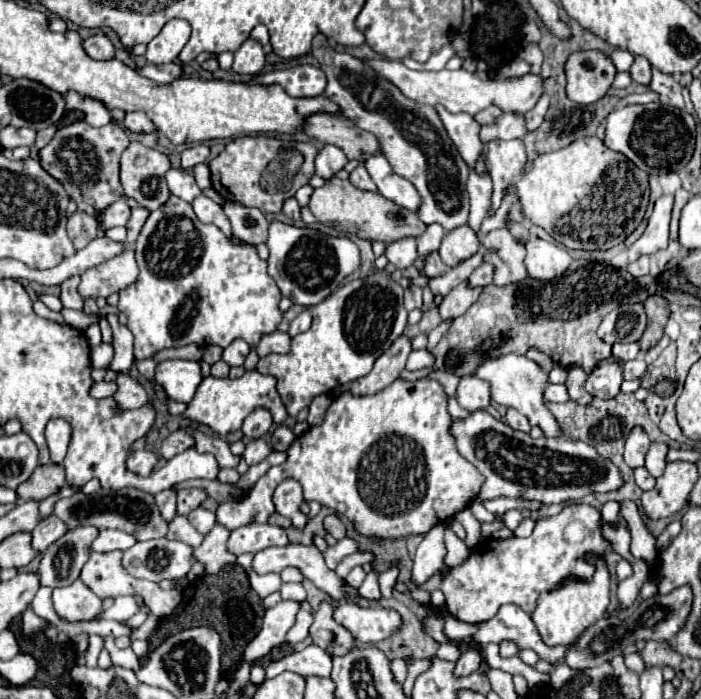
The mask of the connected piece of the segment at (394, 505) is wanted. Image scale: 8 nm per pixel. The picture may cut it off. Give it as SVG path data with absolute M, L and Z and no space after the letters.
M430 377L418 381L396 379L384 391L364 399L342 399L342 395L334 397L326 411L324 423L310 427L302 437L296 437L288 449L286 463L270 467L268 473L258 479L246 501L240 505L234 501L220 503L216 513L218 523L230 531L248 523L266 523L274 513L272 493L276 485L292 477L302 483L306 501L314 499L320 505L350 517L360 535L408 537L412 533L426 533L436 523L442 523L460 509L468 507L478 497L478 491L484 483L484 475L458 453L450 427L452 417L448 413L448 395L444 387Z

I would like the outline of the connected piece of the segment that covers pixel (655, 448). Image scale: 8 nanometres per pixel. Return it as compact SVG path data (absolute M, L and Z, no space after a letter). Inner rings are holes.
M650 443L648 453L646 453L646 469L650 471L652 477L660 477L664 473L666 455L668 455L666 443Z

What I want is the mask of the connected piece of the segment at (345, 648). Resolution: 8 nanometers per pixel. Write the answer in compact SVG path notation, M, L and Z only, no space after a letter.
M320 603L320 609L316 611L314 623L310 627L310 637L318 647L326 649L330 655L344 655L352 649L354 637L348 629L344 629L332 619L332 613L334 607L330 603Z

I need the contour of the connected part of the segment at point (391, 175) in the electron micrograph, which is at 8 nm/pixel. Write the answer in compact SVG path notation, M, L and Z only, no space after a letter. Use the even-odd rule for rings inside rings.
M384 155L368 157L366 169L374 179L374 183L378 185L380 195L384 195L386 199L394 201L404 209L410 209L410 211L420 209L420 195L416 193L416 187L410 181L404 181L404 177L396 175Z

